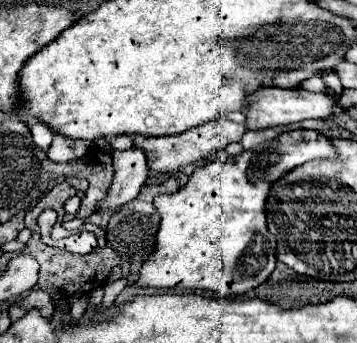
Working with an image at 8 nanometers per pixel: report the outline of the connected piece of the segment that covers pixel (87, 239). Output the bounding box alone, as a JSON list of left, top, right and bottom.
[51,232,97,254]

